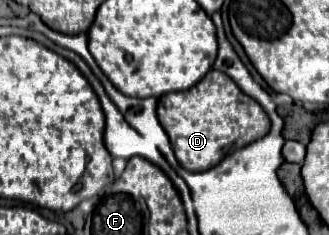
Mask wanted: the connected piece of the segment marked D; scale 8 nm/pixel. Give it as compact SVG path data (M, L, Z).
M210 70L198 84L182 92L168 92L158 98L158 120L166 130L178 162L192 172L216 166L232 150L244 148L250 142L266 136L270 118L246 96L230 76L220 70Z

